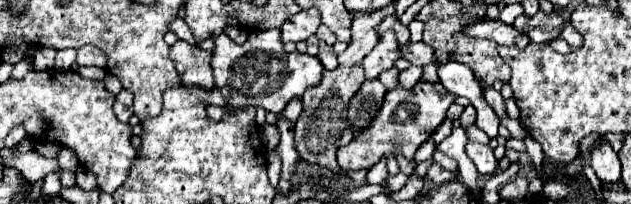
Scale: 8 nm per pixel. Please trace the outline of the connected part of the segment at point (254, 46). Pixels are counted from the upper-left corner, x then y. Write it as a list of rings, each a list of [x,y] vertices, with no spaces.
[[[280,28],[254,30],[244,44],[232,42],[226,34],[212,36],[212,70],[216,88],[222,90],[230,108],[238,106],[262,106],[268,112],[280,114],[292,98],[302,98],[308,88],[314,88],[322,80],[324,66],[318,56],[300,54],[298,50],[286,52],[280,40]]]

